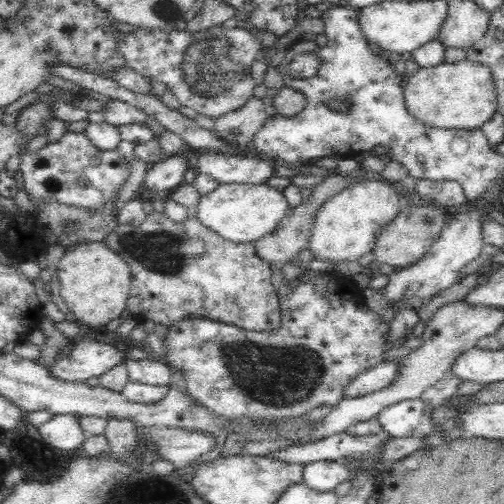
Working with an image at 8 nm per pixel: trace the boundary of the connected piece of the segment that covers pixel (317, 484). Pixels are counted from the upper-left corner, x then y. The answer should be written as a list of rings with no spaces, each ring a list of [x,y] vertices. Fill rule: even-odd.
[[[321,460],[304,465],[303,482],[318,492],[334,491],[336,486],[351,478],[353,470],[340,460]]]

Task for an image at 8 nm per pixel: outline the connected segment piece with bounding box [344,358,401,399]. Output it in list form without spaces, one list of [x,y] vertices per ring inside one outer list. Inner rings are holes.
[[[400,358],[380,361],[376,366],[358,374],[353,381],[347,384],[344,399],[366,397],[366,394],[382,390],[382,387],[389,385],[395,379],[401,365],[399,360]]]

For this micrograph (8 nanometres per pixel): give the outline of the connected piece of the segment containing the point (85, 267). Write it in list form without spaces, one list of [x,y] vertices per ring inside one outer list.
[[[87,242],[66,251],[58,264],[61,297],[78,322],[94,329],[120,317],[127,308],[132,271],[102,242]]]

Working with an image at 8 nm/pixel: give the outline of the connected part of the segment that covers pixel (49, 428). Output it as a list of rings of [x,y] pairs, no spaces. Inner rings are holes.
[[[76,414],[54,415],[37,426],[40,436],[52,446],[68,454],[79,452],[87,433],[82,430]]]

